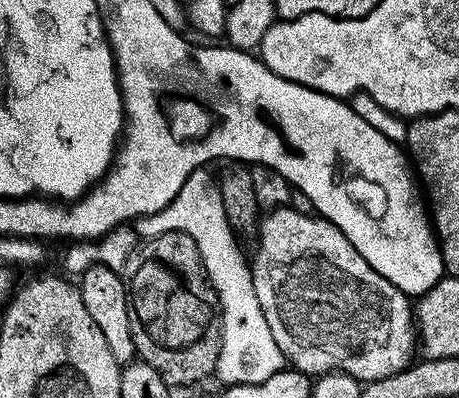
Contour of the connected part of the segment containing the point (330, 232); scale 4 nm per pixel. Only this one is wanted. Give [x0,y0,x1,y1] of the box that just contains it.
[250,207,418,382]

